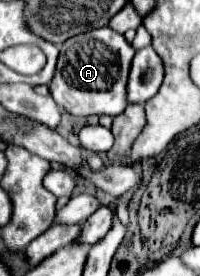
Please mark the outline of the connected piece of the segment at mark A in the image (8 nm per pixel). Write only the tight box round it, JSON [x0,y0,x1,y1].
[50,27,134,117]

